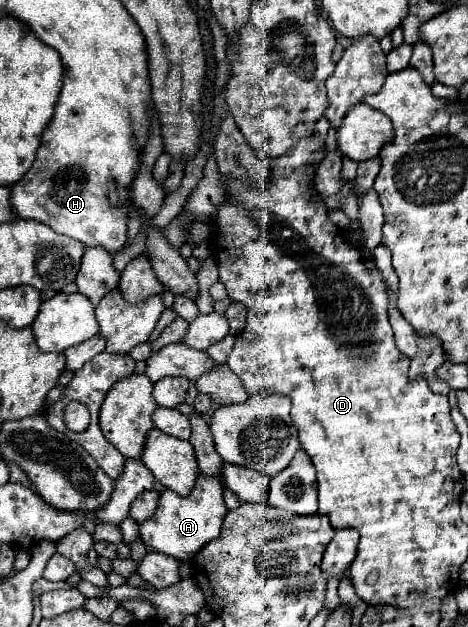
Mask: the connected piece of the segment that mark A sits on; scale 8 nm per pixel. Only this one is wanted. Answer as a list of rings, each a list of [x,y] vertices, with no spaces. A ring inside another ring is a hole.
[[[199,473],[193,491],[187,497],[181,497],[169,489],[161,493],[155,515],[147,523],[141,523],[141,539],[153,551],[171,555],[181,561],[191,561],[205,543],[219,537],[225,513],[227,507],[223,501],[223,485],[219,479],[207,479],[207,475]]]

